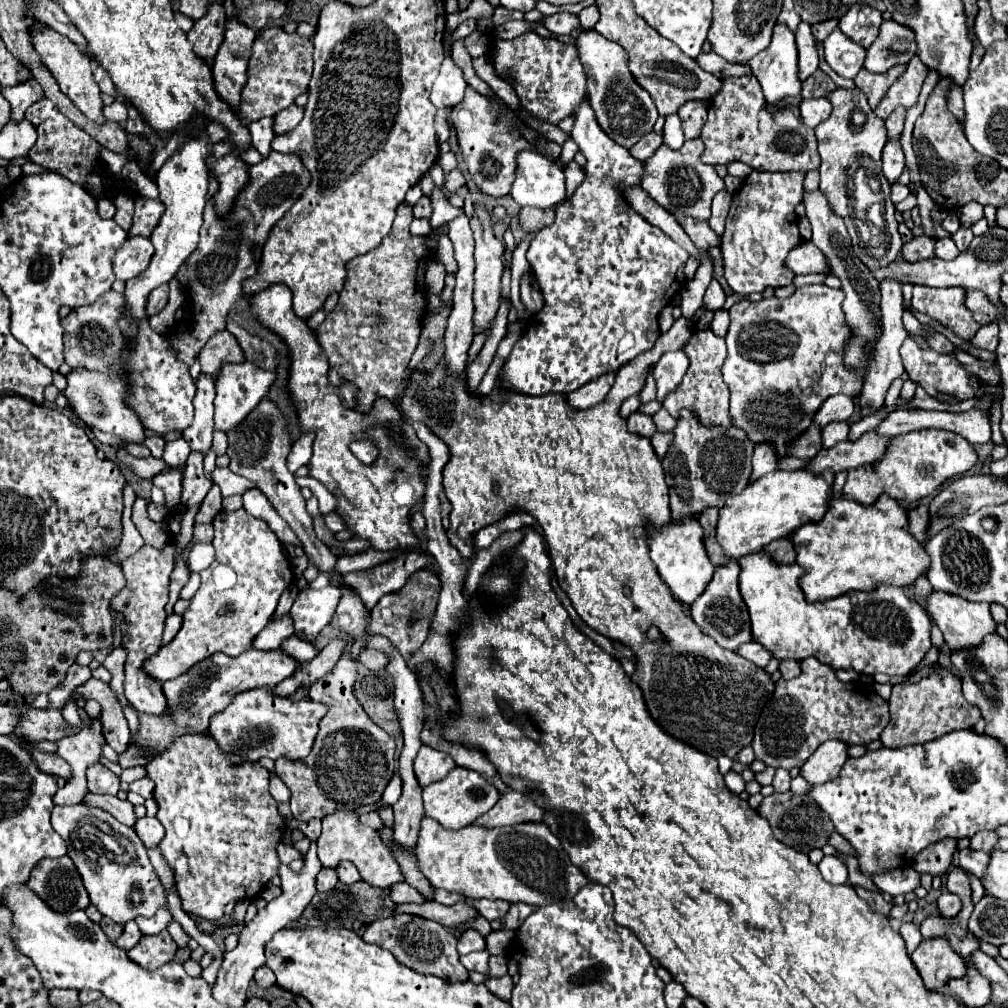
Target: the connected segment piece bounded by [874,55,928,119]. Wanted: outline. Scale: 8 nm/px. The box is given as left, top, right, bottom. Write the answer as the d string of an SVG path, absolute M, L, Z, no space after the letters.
M914 55L914 57L908 61L906 71L904 71L904 73L900 75L900 79L896 79L896 83L888 89L886 97L880 101L880 105L874 109L874 113L876 113L880 119L886 119L896 107L910 109L912 105L916 105L926 75L928 75L928 67L920 61L918 55Z

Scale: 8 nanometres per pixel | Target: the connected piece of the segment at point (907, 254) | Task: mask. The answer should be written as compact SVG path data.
M920 235L920 237L914 237L910 243L904 243L902 257L908 259L910 263L920 261L920 259L930 259L930 257L934 257L934 247L936 247L934 237Z

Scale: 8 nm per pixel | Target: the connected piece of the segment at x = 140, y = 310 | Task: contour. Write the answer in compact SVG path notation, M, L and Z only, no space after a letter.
M190 135L190 141L178 147L178 151L162 165L162 169L156 173L156 185L160 189L160 201L164 203L166 211L152 231L150 239L154 243L154 257L150 261L150 267L140 273L138 277L126 281L126 303L122 307L118 327L128 343L134 343L138 335L138 323L148 321L146 313L146 303L148 295L162 283L168 283L180 265L194 253L198 245L198 231L202 227L202 211L206 205L206 193L208 193L208 167L206 167L206 157L208 157L208 137L206 135Z

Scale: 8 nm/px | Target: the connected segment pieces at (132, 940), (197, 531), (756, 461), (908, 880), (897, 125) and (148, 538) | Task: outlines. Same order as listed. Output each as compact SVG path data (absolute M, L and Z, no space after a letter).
M128 921L128 923L124 925L124 935L116 939L116 945L118 945L118 947L124 947L124 949L132 949L132 947L136 947L136 943L140 941L140 937L142 937L142 933L140 933L140 929L136 927L136 923L134 923L134 921Z
M211 523L195 526L193 529L193 538L195 543L212 541L214 536L214 528Z
M758 443L756 451L754 451L754 459L752 459L752 467L754 467L752 481L774 471L776 463L778 463L776 447L772 447L772 443Z
M898 867L888 873L874 875L872 881L886 893L894 895L906 895L910 891L916 891L920 887L920 873L916 873L912 867Z
M898 109L898 111L894 111L894 113L886 119L888 137L890 137L890 139L896 139L896 137L902 133L902 127L904 127L904 109Z
M136 499L134 503L134 513L132 513L132 521L134 525L138 527L138 531L142 533L144 541L152 547L156 545L164 545L168 543L168 531L162 523L156 523L148 517L148 511L146 511L146 501L144 499Z

